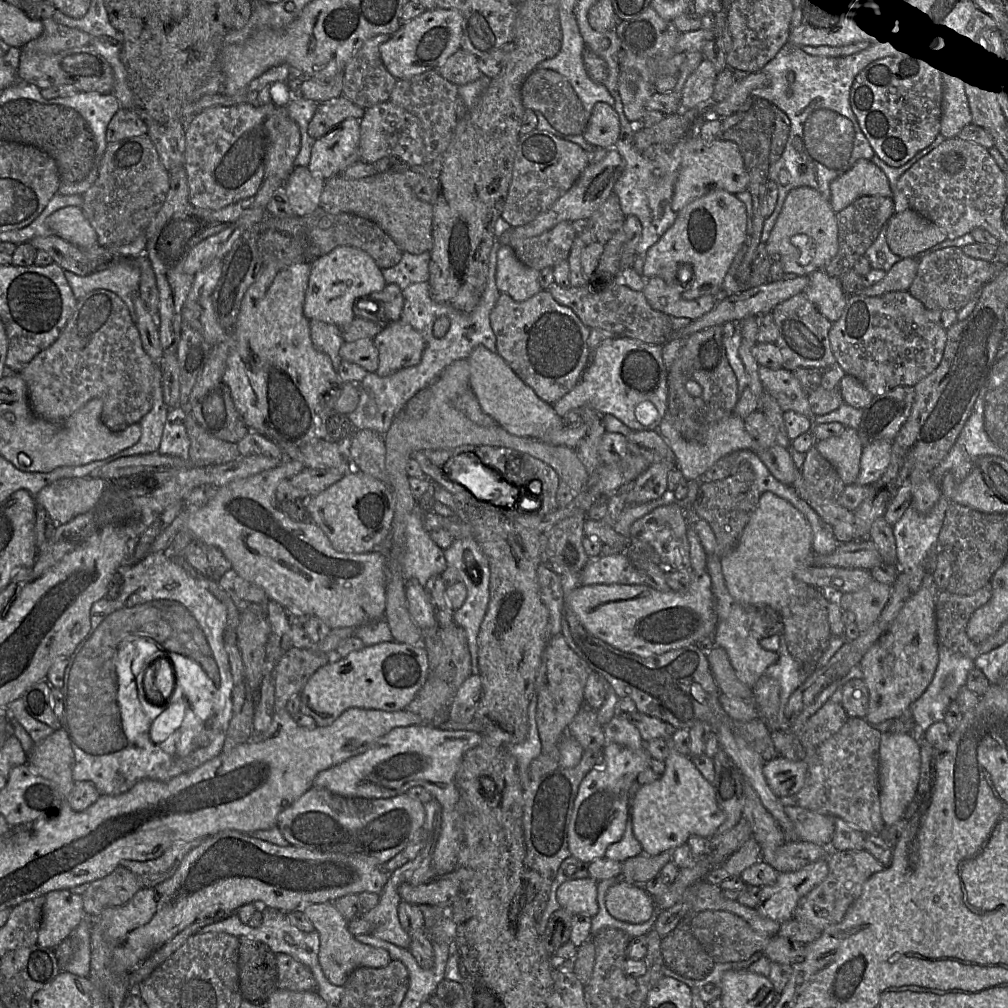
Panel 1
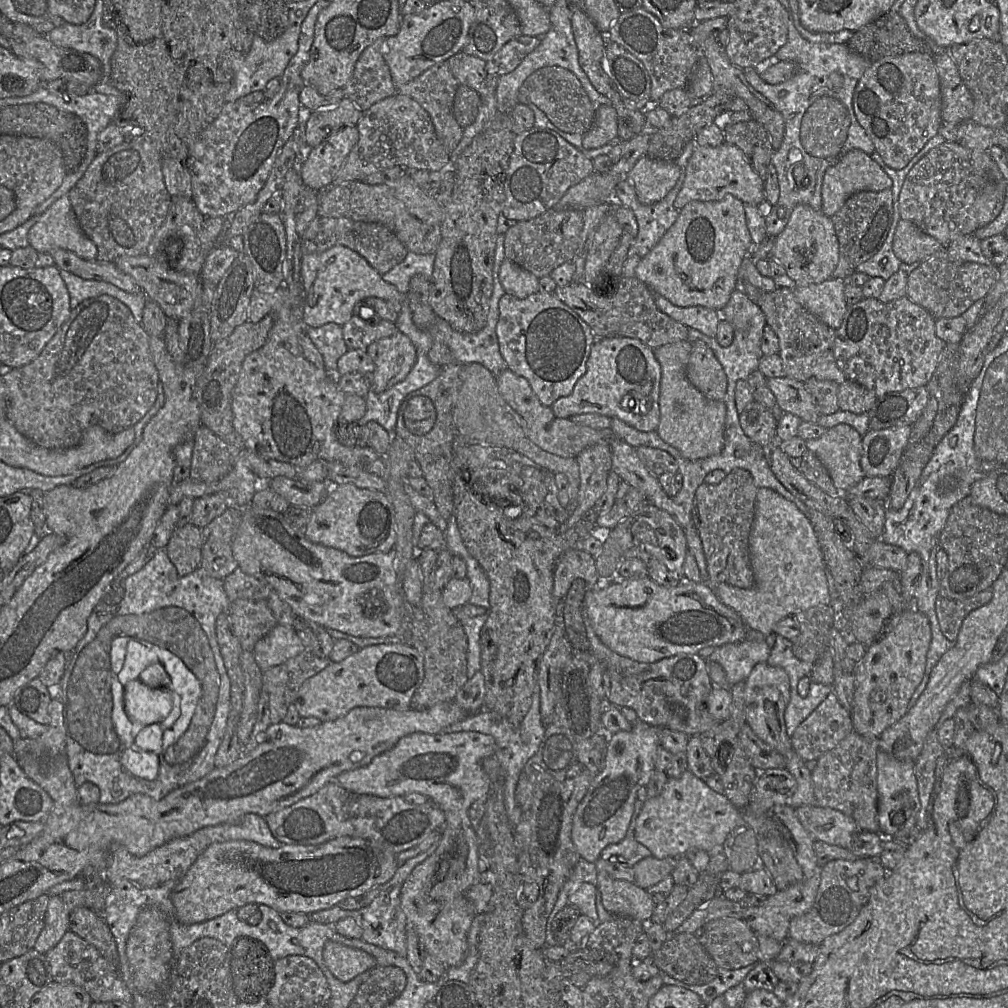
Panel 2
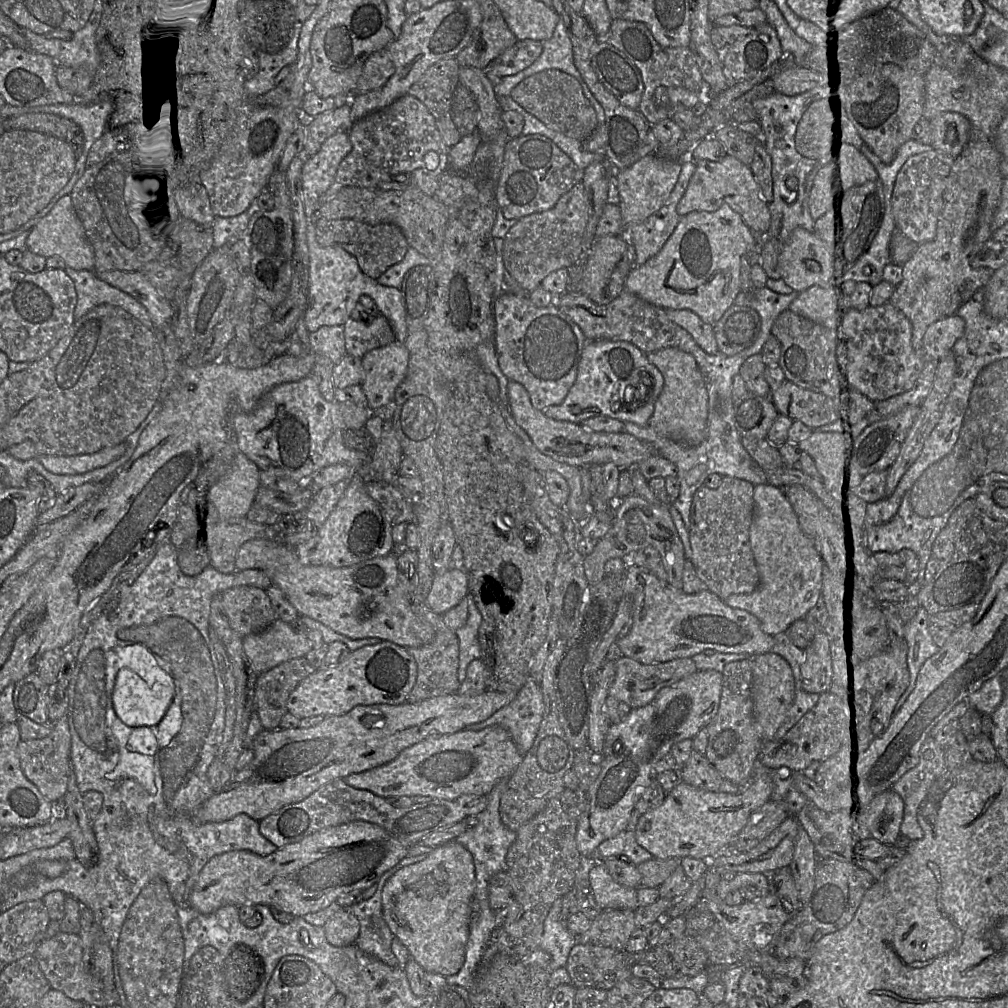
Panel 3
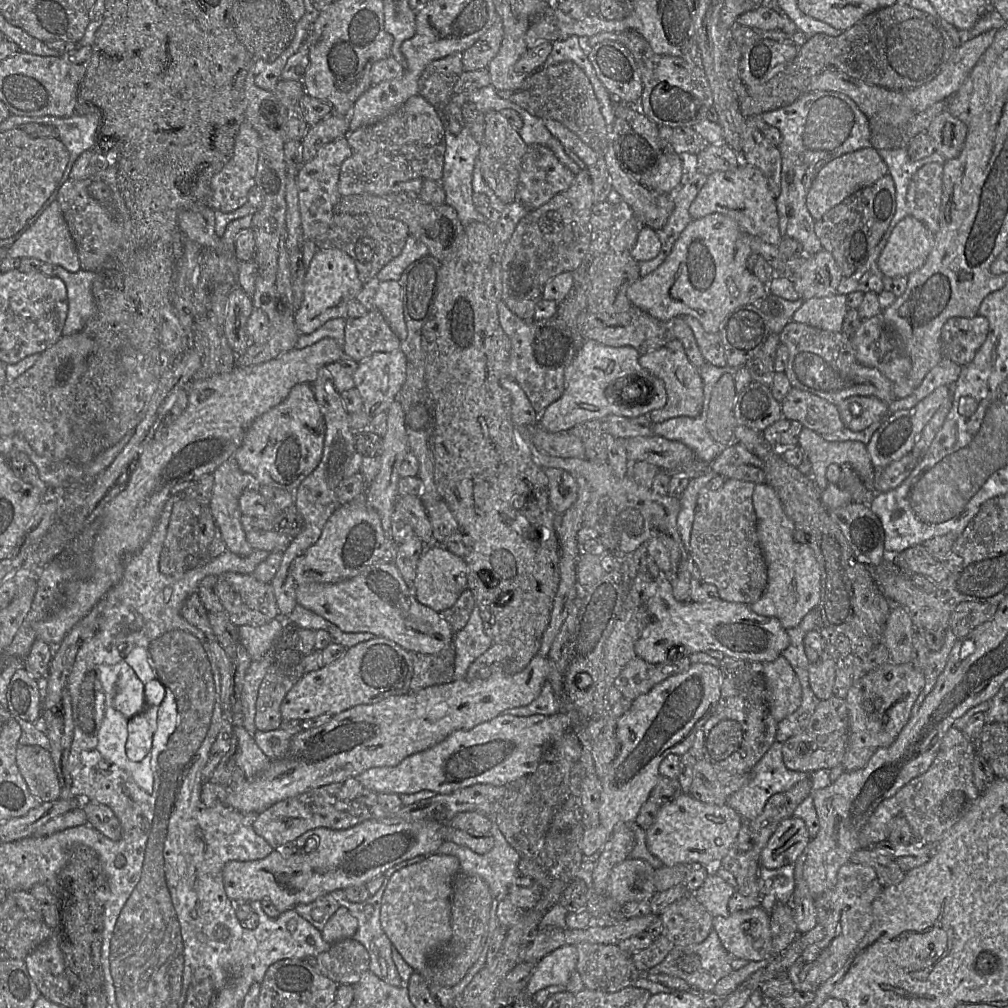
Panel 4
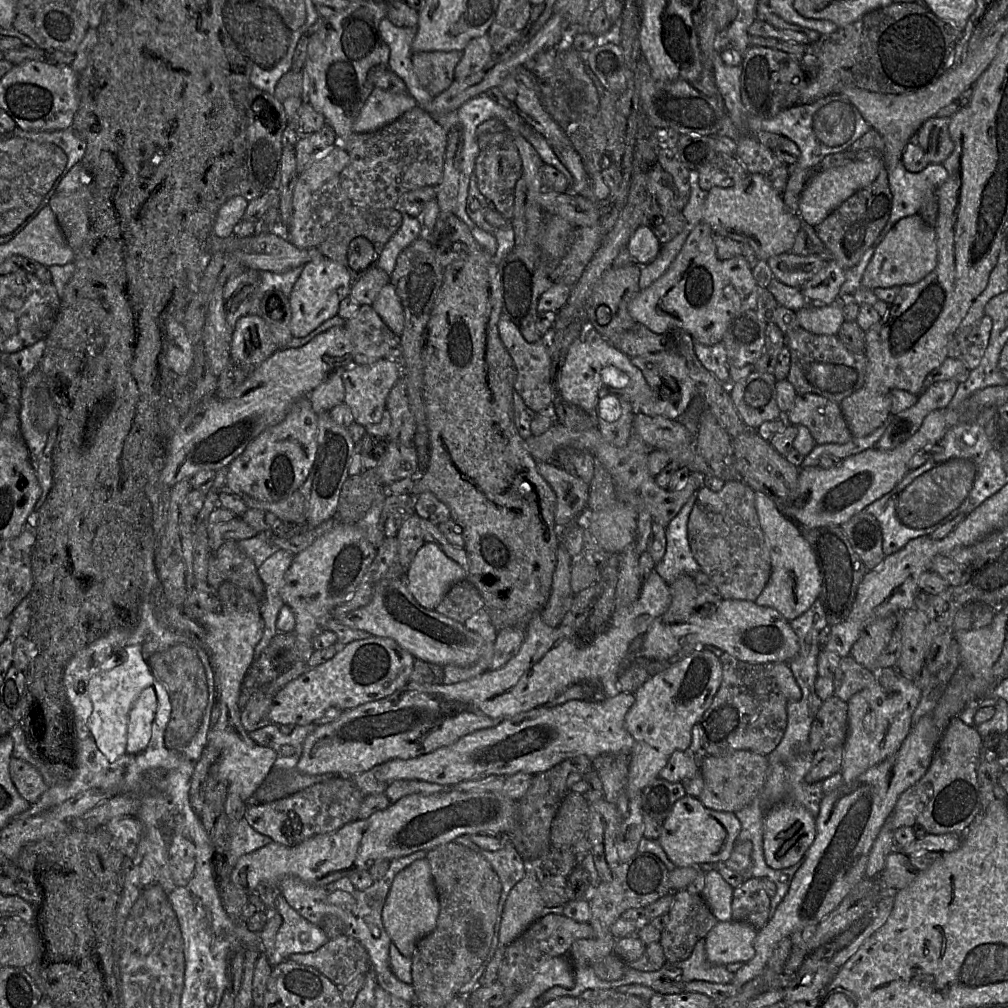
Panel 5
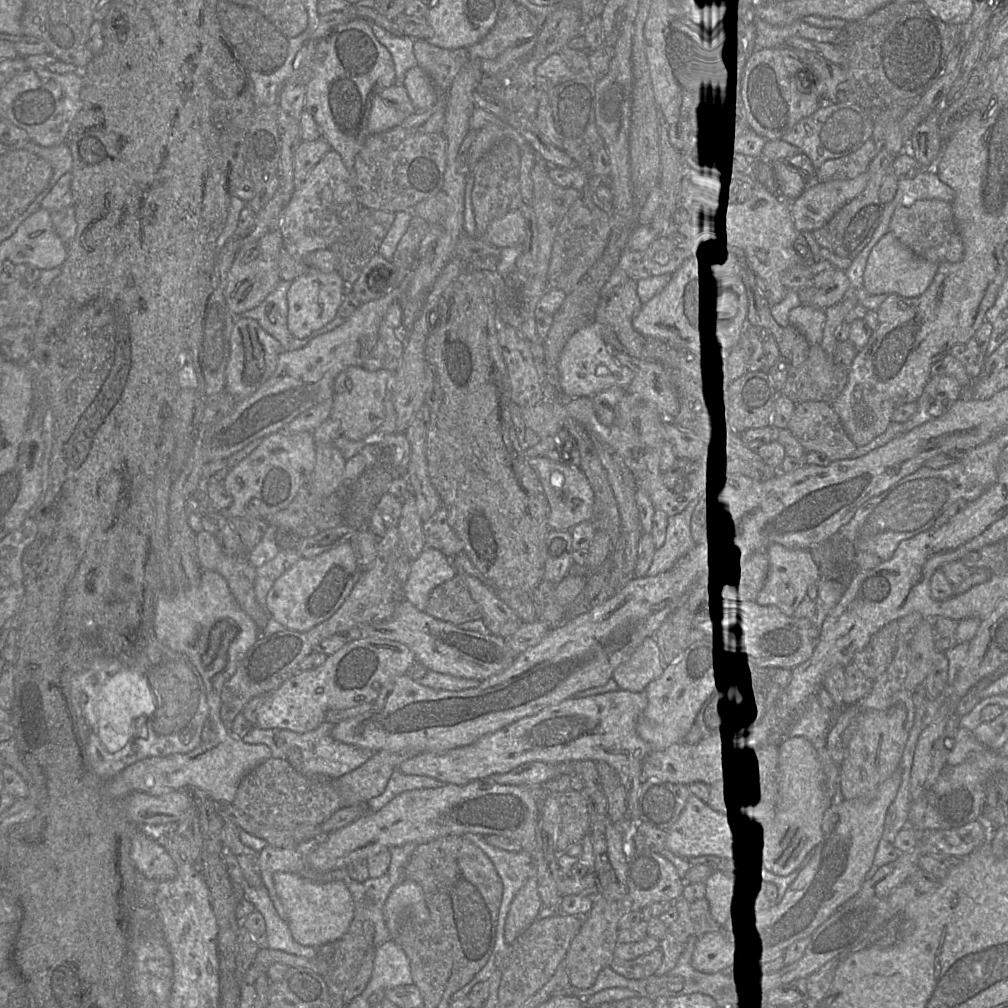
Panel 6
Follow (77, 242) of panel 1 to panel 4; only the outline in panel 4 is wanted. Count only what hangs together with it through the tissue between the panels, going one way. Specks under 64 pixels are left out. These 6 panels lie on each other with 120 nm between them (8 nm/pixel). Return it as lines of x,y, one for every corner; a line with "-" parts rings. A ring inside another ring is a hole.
57,200
48,205
40,217
7,248
6,255
15,258
36,258
43,263
61,266
70,272
77,272
81,269
74,240

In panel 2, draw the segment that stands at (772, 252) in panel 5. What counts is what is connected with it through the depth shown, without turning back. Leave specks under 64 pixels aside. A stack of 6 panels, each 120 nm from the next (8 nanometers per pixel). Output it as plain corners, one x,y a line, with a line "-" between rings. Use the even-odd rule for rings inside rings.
726,142
718,147
696,146
689,159
682,188
674,202
675,209
680,211
692,201
719,201
726,195
732,195
744,204
761,205
765,201
764,182
738,147

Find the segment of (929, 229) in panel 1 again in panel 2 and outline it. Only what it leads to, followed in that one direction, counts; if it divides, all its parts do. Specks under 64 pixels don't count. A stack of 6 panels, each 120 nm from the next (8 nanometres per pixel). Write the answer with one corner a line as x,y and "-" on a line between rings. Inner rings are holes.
900,219
893,238
893,252
905,264
922,262
939,249
941,243
908,220

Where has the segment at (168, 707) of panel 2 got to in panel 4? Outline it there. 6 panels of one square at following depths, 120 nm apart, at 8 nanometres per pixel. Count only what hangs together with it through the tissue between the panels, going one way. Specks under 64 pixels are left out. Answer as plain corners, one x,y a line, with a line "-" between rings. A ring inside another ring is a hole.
124,666
118,676
113,698
114,707
126,718
130,719
145,707
144,687
135,672

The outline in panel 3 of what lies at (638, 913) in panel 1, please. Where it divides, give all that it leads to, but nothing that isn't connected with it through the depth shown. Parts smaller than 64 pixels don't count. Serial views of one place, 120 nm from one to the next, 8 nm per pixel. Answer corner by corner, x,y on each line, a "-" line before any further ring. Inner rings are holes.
603,861
590,871
591,892
602,910
639,908
637,889
616,882

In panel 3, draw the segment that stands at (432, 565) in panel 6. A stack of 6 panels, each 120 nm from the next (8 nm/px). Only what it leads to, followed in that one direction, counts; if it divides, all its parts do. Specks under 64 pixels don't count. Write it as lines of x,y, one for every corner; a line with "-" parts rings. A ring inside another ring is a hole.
451,566
436,572
426,604
433,612
443,614
458,605
471,591
468,573

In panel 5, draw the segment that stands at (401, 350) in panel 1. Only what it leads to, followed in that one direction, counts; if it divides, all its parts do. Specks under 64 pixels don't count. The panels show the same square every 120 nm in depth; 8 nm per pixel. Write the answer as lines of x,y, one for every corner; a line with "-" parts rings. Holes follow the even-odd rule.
379,359
372,364
352,365
346,369
341,375
345,388
343,403
351,409
354,422
363,427
379,423
386,410
388,395
401,376
399,361
391,359

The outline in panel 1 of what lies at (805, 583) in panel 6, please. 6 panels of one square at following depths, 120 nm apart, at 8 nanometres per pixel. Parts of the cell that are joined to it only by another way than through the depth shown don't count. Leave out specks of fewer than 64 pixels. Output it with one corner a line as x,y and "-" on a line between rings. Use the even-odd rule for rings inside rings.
770,491
763,492
760,496
760,499
759,499
759,502
755,511
752,513
751,517
749,518
749,521
747,522
741,534
741,537
738,543
732,550
730,550
727,554
721,556
720,558
722,574
723,574
724,581
730,595
733,597
733,599
736,602
744,606
768,606
776,611
779,611
779,613
781,613
781,610
785,606
787,606
793,598
797,598
796,597
796,591
797,591
796,584
800,583
800,580
797,580
794,578
795,569
802,566
817,566
812,563
812,556
814,554
813,547
812,547
812,538
813,538
813,535
812,535
811,526
808,520
806,519
806,517
798,509
796,509
787,500
777,496
776,494

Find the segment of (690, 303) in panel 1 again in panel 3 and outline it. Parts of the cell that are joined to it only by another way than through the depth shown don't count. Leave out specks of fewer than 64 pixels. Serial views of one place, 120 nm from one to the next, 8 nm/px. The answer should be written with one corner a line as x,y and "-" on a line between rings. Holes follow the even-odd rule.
665,309
670,320
686,329
696,343
708,354
719,352
714,326
704,322
688,309

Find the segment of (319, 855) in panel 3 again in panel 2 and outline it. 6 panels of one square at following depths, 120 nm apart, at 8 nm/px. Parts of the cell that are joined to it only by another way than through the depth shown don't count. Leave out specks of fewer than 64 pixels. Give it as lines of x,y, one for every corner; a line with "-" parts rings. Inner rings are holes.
341,836
327,842
317,845
282,845
279,848
269,848
251,841
228,841
222,843
214,843
202,852
196,861
187,871
183,879
175,886
171,893
171,900
175,907
176,919
184,925
197,924
211,920
225,914
230,910
238,910
247,904
265,904
279,913
295,912
299,914
312,914
317,911
326,910
338,905
341,901
349,897
363,896
366,892
376,886
382,886
388,882
395,874
398,863
395,854
384,850
369,840
363,838
355,838
350,836

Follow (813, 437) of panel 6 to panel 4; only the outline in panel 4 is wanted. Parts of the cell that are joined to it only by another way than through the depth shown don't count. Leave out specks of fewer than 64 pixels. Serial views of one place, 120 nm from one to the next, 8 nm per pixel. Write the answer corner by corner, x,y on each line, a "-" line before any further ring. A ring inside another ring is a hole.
794,387
781,402
781,411
783,418
798,421
820,435
831,434
845,427
838,406

